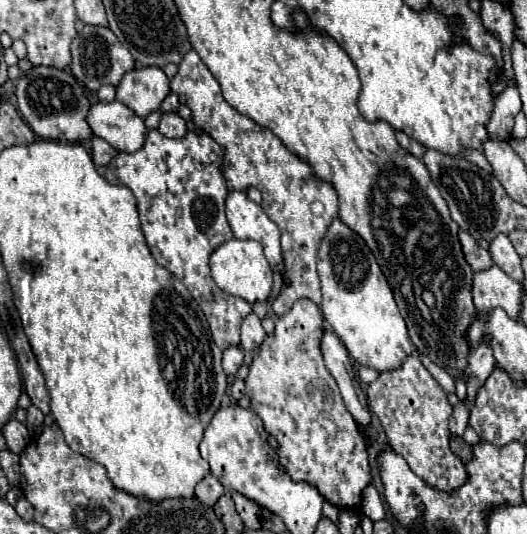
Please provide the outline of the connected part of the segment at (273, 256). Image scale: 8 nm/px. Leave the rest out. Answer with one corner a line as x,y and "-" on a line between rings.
229,191
225,201
227,221
237,239
259,241
265,249
265,257
271,267
283,271
283,257
279,247
279,227
267,217
261,205
253,203
245,191

